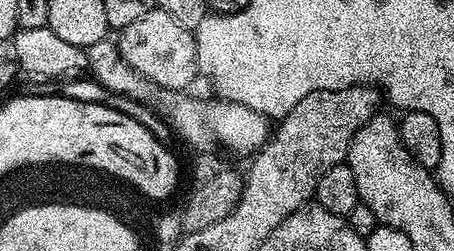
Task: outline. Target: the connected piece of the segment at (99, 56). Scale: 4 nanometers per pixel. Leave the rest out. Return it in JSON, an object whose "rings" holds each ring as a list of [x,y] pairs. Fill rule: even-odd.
{"rings":[[[111,38],[97,41],[90,45],[88,52],[88,70],[91,78],[106,89],[119,95],[129,95],[131,99],[154,101],[173,132],[180,135],[192,147],[200,151],[212,151],[215,147],[224,146],[236,155],[248,155],[260,150],[270,134],[270,120],[267,115],[254,109],[246,109],[246,105],[230,103],[227,99],[195,99],[184,91],[165,91],[156,83],[142,77],[122,57],[119,46]],[[269,126],[269,127],[268,127]]]}

